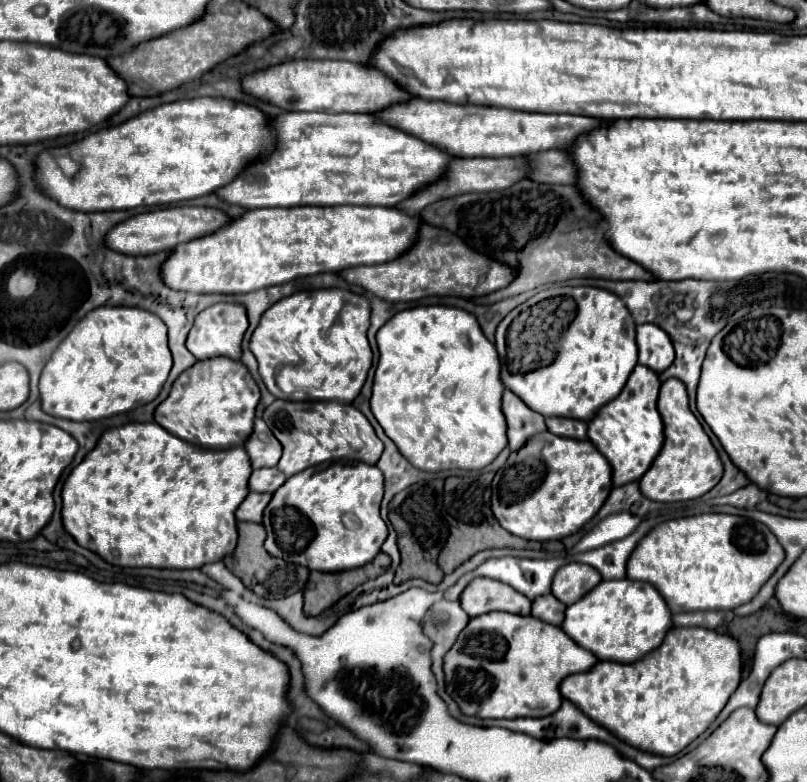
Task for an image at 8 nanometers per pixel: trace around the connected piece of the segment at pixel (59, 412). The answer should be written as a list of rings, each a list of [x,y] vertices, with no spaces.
[[[129,306],[91,310],[55,348],[39,380],[41,410],[65,420],[99,420],[155,400],[169,376],[167,326],[159,316]]]

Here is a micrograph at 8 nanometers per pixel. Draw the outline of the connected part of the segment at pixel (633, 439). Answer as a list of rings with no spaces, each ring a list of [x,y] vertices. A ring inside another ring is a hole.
[[[637,364],[627,384],[623,386],[621,394],[609,404],[605,404],[589,422],[587,436],[611,464],[613,486],[639,480],[649,470],[649,466],[653,464],[655,456],[663,446],[663,420],[657,412],[657,392],[659,392],[657,374],[651,368]]]

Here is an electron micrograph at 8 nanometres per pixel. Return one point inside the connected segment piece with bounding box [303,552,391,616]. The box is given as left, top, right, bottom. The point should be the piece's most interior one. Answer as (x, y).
(322, 590)

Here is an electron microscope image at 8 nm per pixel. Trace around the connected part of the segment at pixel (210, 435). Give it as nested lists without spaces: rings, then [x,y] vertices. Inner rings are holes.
[[[211,358],[187,368],[173,382],[169,396],[155,410],[155,422],[173,436],[207,450],[241,446],[253,432],[259,398],[259,388],[241,362]]]

